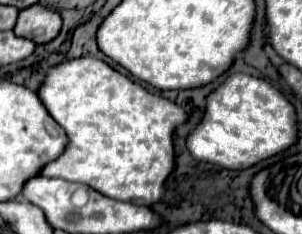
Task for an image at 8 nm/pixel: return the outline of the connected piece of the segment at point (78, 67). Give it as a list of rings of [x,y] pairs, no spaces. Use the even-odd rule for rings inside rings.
[[[90,56],[68,60],[64,64],[50,68],[38,94],[46,104],[48,112],[66,130],[70,138],[66,152],[58,160],[50,162],[42,170],[42,176],[62,178],[68,182],[82,182],[108,198],[134,202],[142,206],[152,206],[164,198],[166,180],[176,170],[174,132],[190,118],[190,114],[184,108],[180,108],[176,102],[166,100],[160,94],[148,92],[142,84],[114,70],[104,60]]]

